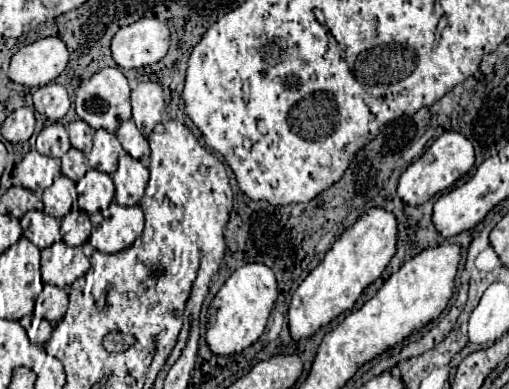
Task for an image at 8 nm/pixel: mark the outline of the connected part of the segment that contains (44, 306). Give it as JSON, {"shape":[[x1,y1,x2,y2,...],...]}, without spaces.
{"shape":[[44,284,35,302,33,315,52,322,60,322,68,308,68,294,64,288]]}

